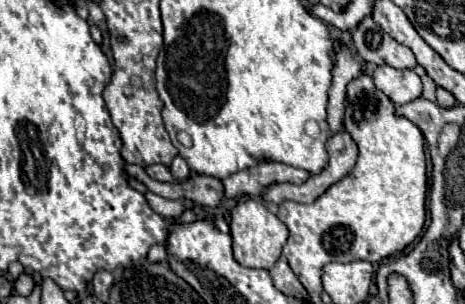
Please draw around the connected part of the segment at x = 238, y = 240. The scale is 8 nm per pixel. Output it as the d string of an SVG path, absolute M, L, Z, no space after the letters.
M245 200L245 202L237 202L237 206L231 210L231 238L233 238L233 254L235 260L241 266L247 268L265 268L271 270L273 264L279 260L281 256L281 248L287 242L289 230L287 226L275 216L271 214L263 202L259 200Z

